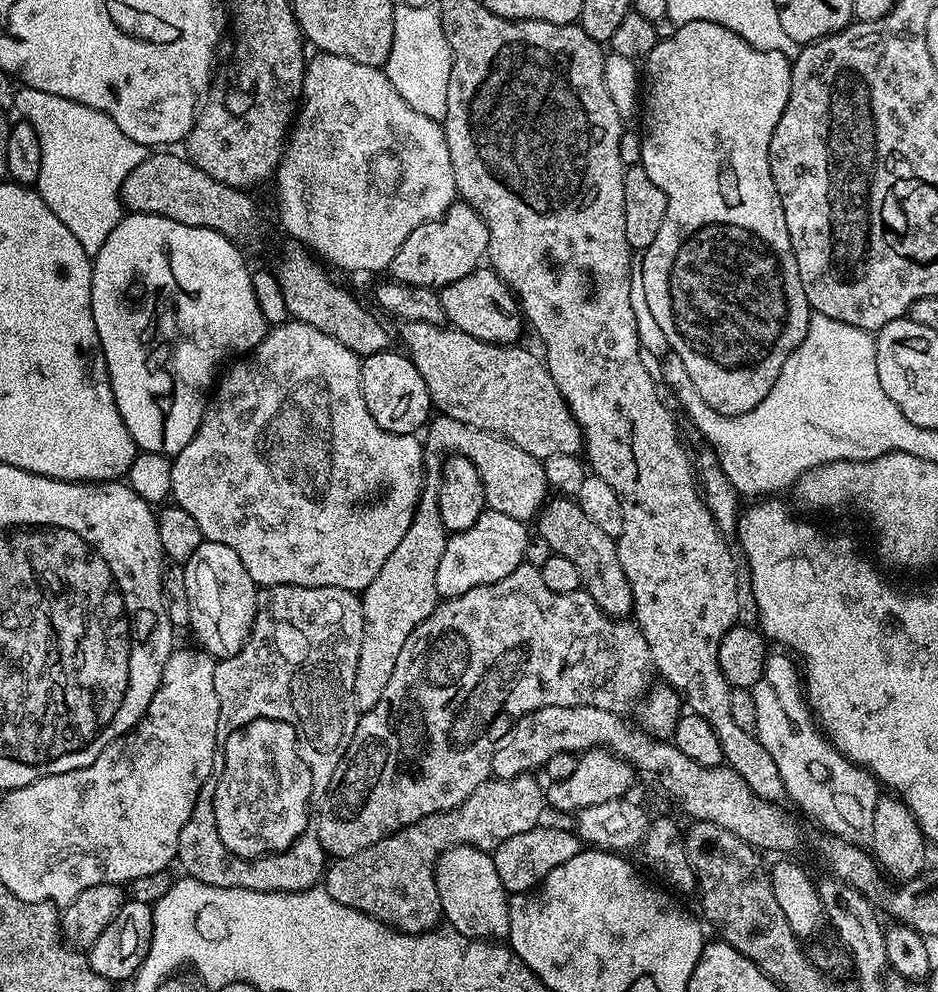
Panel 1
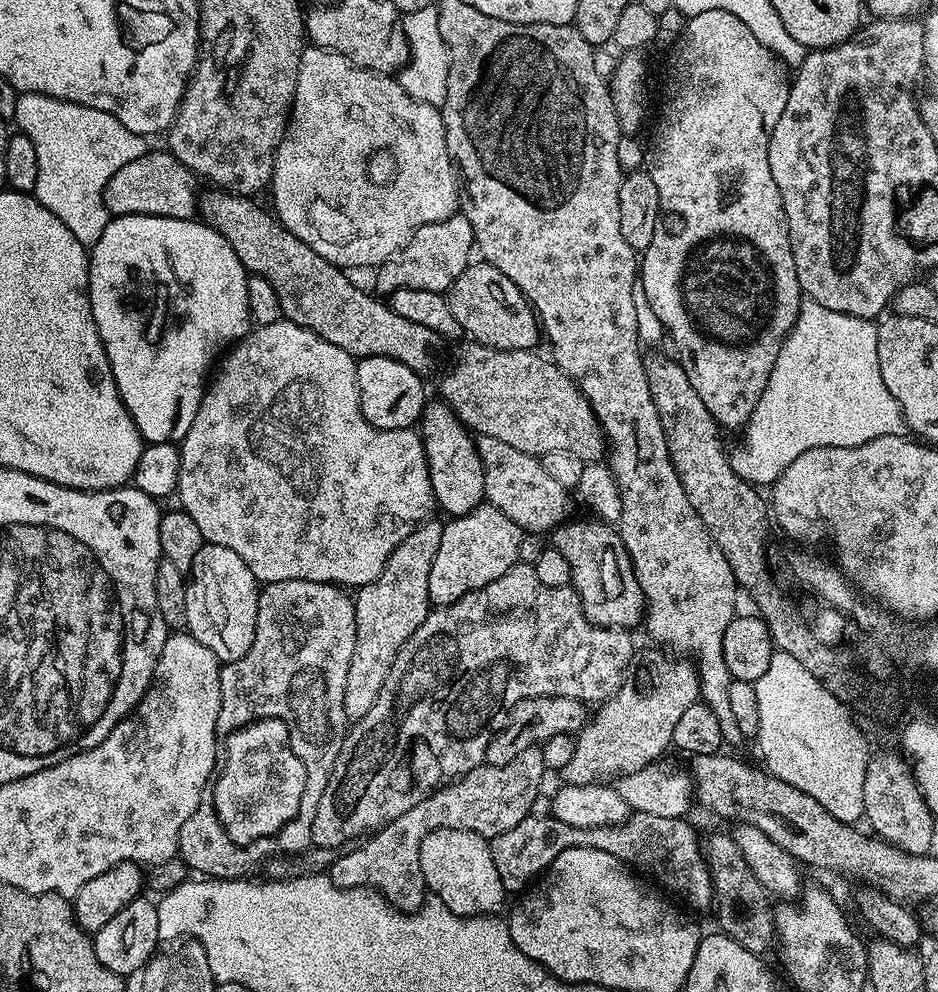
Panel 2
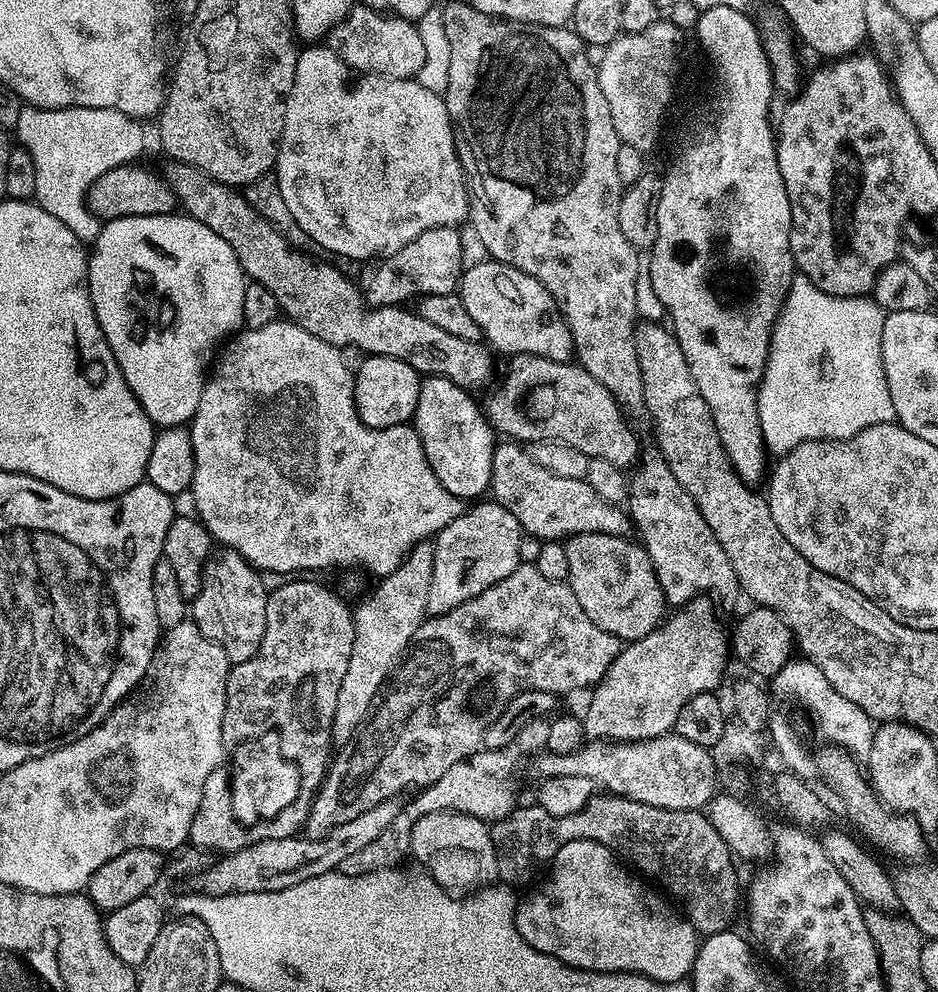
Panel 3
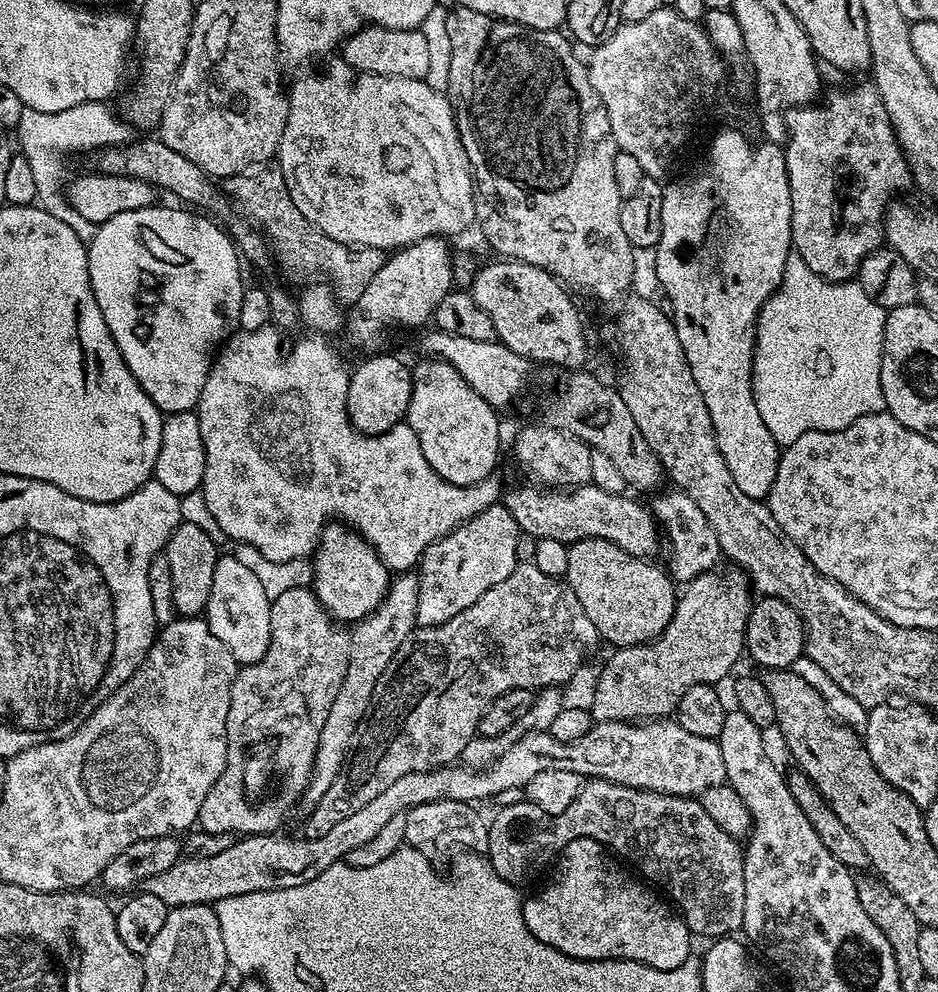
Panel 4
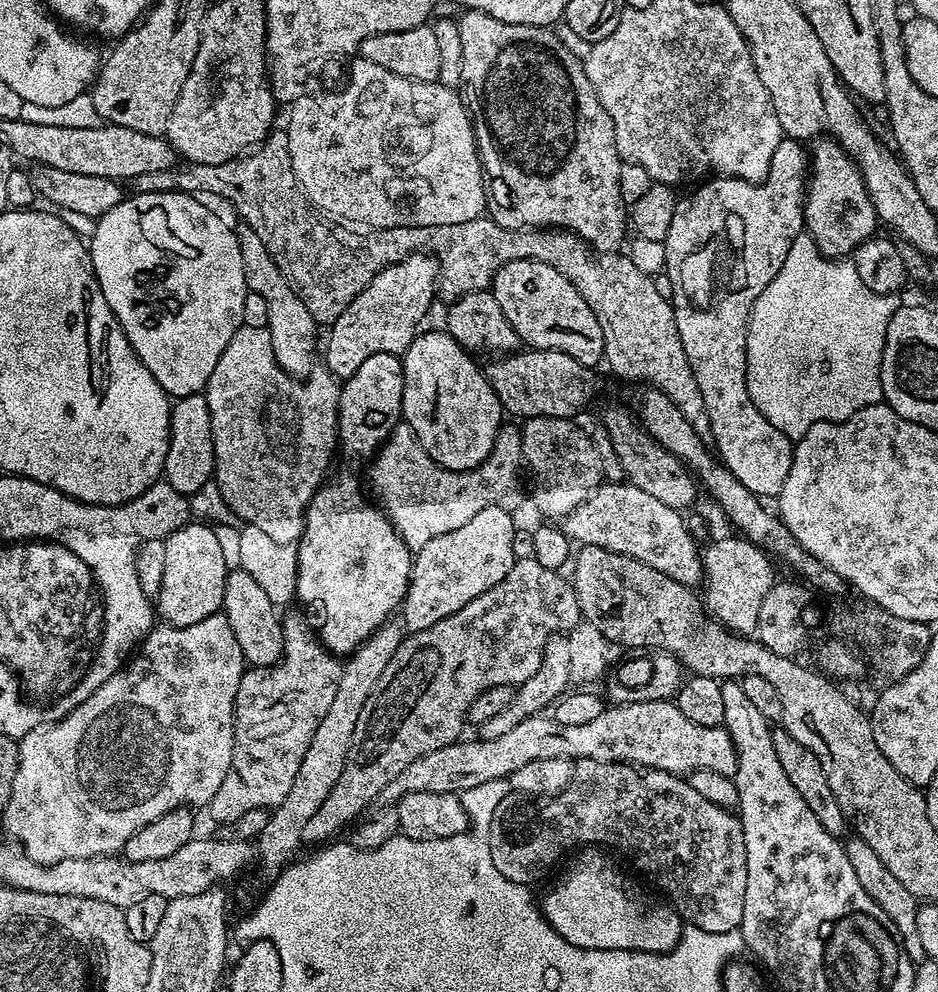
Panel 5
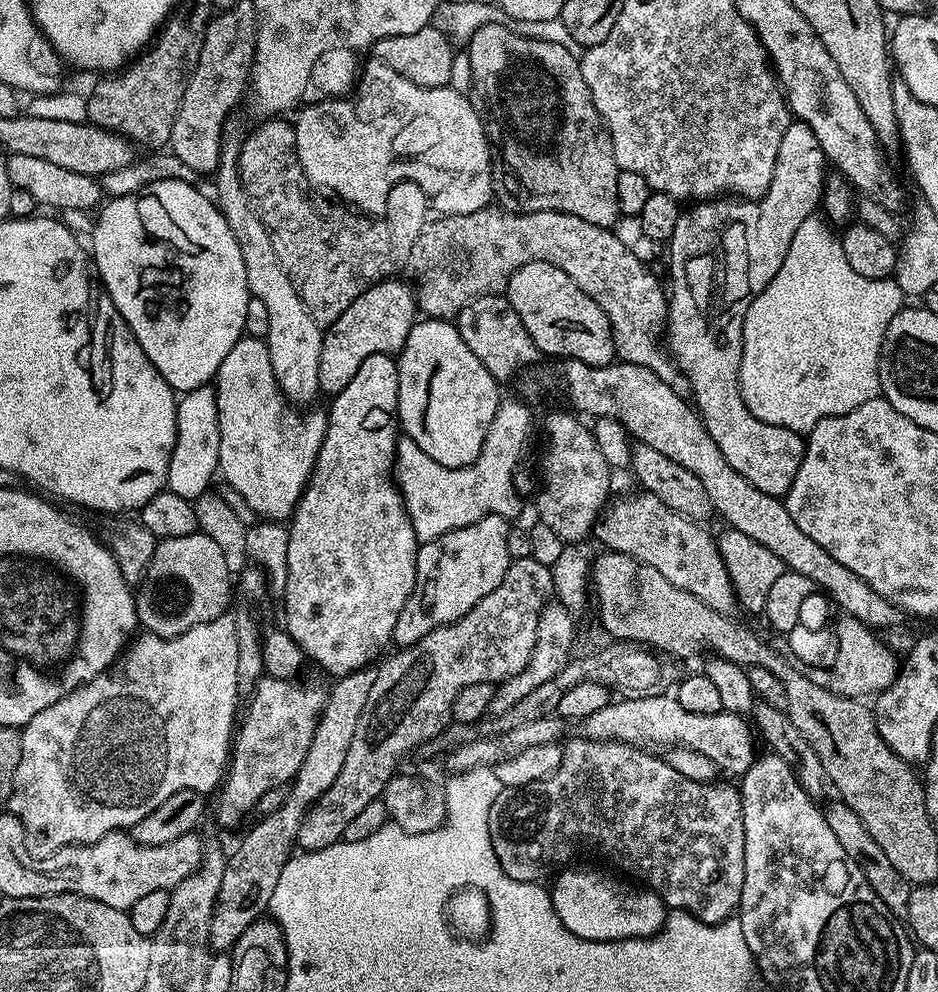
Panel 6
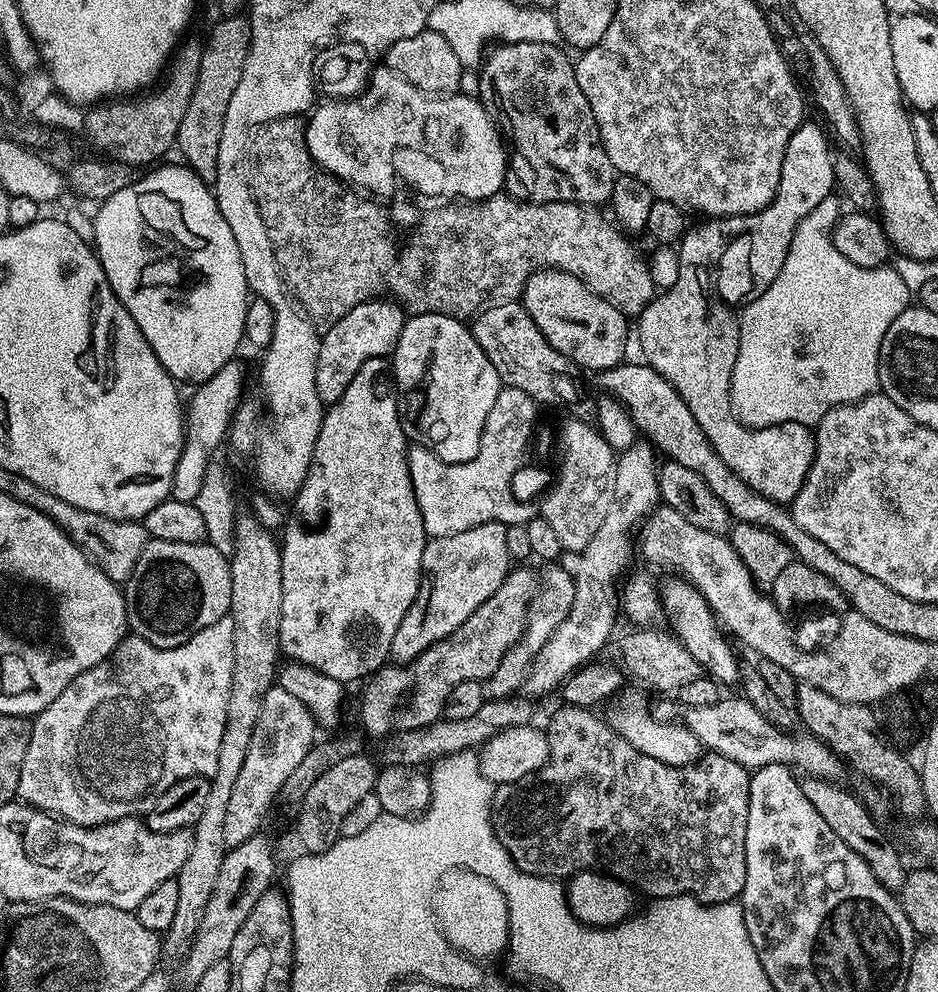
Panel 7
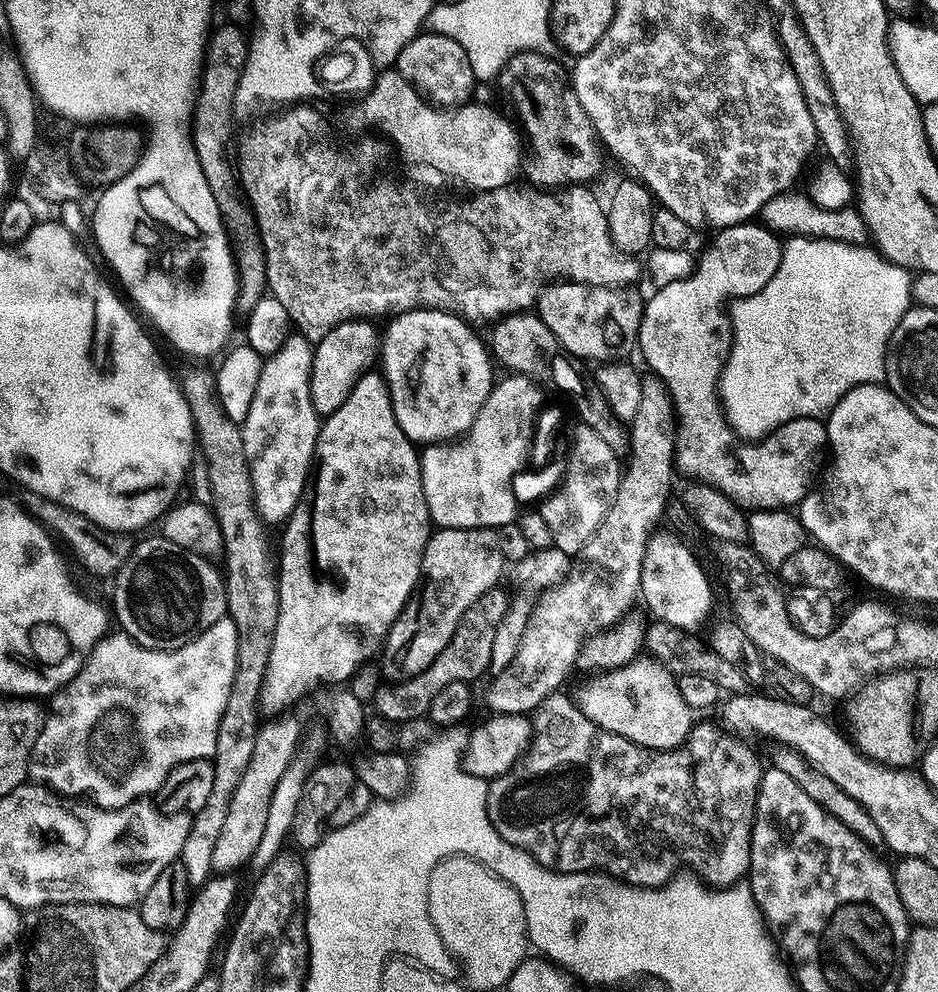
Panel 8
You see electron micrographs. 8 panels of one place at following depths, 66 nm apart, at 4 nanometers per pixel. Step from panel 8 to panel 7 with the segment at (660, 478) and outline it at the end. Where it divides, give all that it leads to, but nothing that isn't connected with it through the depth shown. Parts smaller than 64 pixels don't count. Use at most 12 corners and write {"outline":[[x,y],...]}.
{"outline":[[657,449],[619,453],[616,495],[574,568],[523,695],[553,693],[617,631],[628,527],[661,503]]}

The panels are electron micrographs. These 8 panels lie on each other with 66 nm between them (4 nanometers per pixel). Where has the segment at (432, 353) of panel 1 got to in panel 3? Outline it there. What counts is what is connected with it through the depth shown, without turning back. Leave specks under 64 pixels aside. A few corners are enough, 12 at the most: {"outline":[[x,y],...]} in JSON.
{"outline":[[512,356],[482,404],[524,446],[621,470],[636,436],[579,363]]}

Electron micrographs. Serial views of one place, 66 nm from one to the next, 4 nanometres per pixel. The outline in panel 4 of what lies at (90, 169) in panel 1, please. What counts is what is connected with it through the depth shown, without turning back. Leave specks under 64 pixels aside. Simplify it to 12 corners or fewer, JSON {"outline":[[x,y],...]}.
{"outline":[[95,100],[42,114],[24,108],[14,135],[34,170],[39,207],[85,242],[62,191],[63,152],[129,143],[133,129]]}

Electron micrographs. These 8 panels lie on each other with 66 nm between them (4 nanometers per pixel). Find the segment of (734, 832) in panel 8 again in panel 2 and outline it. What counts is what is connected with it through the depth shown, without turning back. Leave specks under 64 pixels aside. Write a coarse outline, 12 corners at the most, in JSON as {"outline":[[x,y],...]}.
{"outline":[[638,812],[615,828],[529,815],[491,837],[508,894],[562,850],[597,848],[711,909],[712,872],[684,818]]}

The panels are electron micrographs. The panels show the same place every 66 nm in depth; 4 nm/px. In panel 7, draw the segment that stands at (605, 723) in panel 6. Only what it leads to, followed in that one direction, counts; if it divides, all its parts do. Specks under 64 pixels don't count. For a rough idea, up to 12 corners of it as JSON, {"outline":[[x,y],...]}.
{"outline":[[743,698],[684,708],[709,753],[786,764],[829,782],[844,761],[807,730],[775,728]]}

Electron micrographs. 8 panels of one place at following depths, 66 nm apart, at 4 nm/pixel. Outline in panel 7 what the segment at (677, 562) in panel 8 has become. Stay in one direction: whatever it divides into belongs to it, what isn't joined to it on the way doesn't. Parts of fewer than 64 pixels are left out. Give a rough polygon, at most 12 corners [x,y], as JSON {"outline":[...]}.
{"outline":[[661,587],[671,629],[717,684],[739,685],[736,661],[704,595]]}

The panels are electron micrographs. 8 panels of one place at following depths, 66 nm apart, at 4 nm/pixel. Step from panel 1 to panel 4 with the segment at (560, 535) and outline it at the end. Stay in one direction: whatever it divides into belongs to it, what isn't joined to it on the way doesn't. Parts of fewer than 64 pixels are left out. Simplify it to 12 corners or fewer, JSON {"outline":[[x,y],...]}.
{"outline":[[614,542],[568,545],[566,583],[601,641],[648,644],[671,575]]}

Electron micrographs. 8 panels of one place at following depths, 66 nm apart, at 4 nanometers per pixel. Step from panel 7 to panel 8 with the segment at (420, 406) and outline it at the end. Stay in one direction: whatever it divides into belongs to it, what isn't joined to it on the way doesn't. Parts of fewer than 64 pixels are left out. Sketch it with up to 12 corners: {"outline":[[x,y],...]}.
{"outline":[[395,313],[378,360],[417,446],[463,437],[494,387],[469,321]]}

